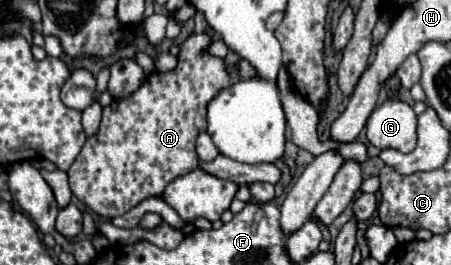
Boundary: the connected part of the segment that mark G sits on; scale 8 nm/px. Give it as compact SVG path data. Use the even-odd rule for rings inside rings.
M389 97L371 113L367 139L377 149L413 151L417 145L417 115L413 107L397 97Z

